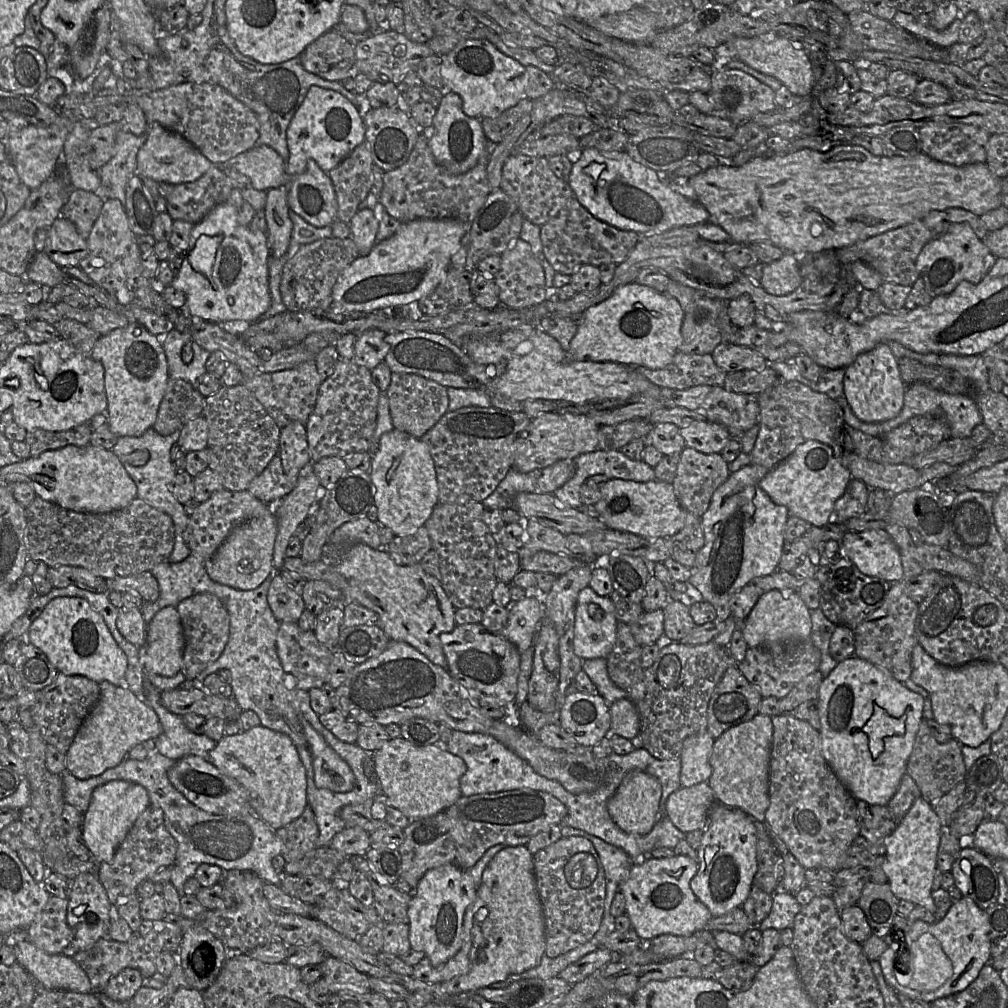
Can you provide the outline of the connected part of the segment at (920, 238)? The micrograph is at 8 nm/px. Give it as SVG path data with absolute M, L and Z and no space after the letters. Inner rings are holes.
M963 208L933 210L923 218L905 226L837 249L835 254L843 265L850 265L855 261L865 262L880 274L884 283L889 282L903 286L913 286L921 277L917 270L917 258L923 247L931 240L942 235L952 224L963 222L968 223L980 239L984 239L989 233L980 216L971 211Z

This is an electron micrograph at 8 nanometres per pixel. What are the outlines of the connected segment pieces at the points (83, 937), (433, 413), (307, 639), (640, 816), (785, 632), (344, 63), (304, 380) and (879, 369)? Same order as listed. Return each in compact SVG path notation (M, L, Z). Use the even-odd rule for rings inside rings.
M81 873L71 880L67 923L73 931L74 940L63 954L73 958L77 952L91 949L100 939L104 938L110 926L112 906L96 873Z
M392 372L386 394L394 428L416 438L421 438L449 411L447 388L416 374Z
M282 622L277 634L277 654L283 670L295 678L297 688L309 691L327 683L333 650L322 645L314 631L303 631L298 622Z
M642 771L628 772L607 802L615 824L630 834L646 835L657 821L662 789L659 780Z
M771 590L763 593L742 622L742 634L749 647L777 646L810 638L812 623L810 610L797 592Z
M330 30L300 54L303 68L328 81L338 81L355 72L355 49L341 34Z
M315 361L303 362L291 369L244 377L242 380L242 384L253 393L281 429L293 421L306 425L315 408L322 382Z
M888 342L879 343L872 350L864 352L845 369L844 393L854 414L863 422L876 423L898 416L903 408L906 385L901 377L898 359L894 356Z

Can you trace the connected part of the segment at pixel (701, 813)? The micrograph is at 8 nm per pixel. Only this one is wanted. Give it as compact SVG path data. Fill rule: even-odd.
M700 782L674 791L666 802L666 816L684 833L704 831L714 804L713 790L707 782Z

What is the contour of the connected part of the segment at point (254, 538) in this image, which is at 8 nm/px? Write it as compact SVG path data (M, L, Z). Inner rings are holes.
M270 510L263 516L252 518L236 526L218 547L216 552L205 561L209 577L220 584L239 589L254 590L275 571L273 566L274 544L277 537L277 519Z

